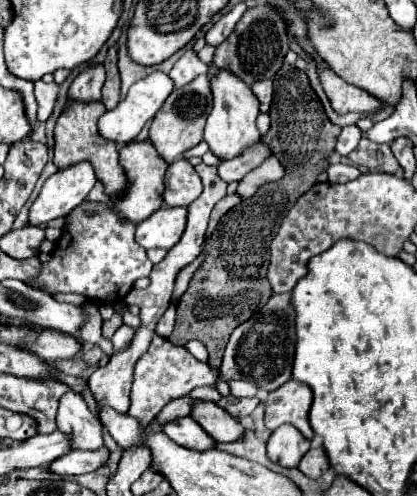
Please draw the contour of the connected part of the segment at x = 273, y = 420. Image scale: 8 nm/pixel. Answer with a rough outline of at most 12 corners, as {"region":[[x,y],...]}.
{"region":[[287,381],[265,401],[265,427],[293,425],[313,439],[307,423],[311,389]]}

